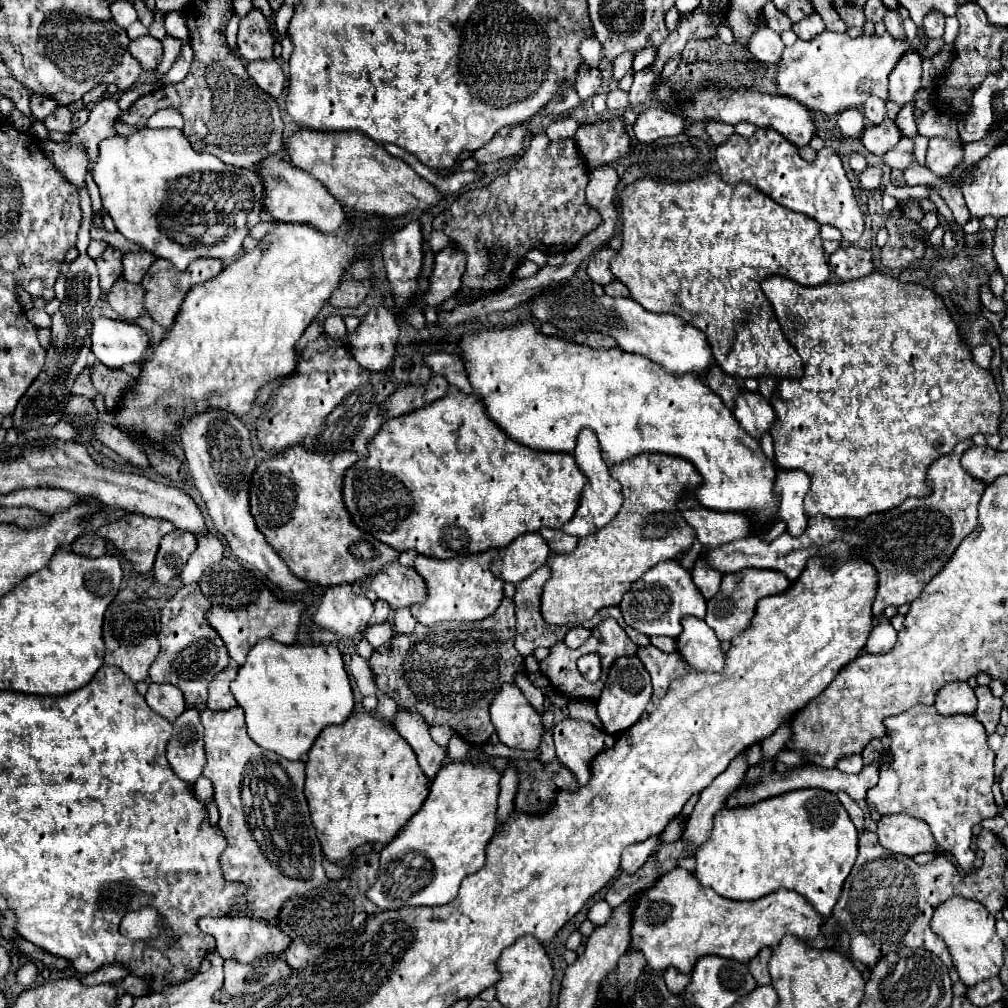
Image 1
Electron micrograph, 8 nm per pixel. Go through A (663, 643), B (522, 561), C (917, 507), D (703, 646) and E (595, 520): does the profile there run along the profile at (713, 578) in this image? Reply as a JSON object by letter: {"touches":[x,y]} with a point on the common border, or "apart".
{"A":"apart","B":"apart","C":{"touches":[711,565]},"D":"apart","E":"apart"}

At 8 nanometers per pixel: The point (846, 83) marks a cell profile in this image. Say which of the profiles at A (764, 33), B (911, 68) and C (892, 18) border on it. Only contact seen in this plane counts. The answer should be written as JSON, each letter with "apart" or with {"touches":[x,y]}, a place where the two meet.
{"A":{"touches":[780,56]},"B":{"touches":[891,71]},"C":{"touches":[893,36]}}

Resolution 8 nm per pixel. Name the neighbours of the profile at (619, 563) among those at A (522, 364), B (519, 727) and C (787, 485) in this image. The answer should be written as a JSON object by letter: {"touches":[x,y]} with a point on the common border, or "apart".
{"A":{"touches":[693,466]},"B":"apart","C":"apart"}

